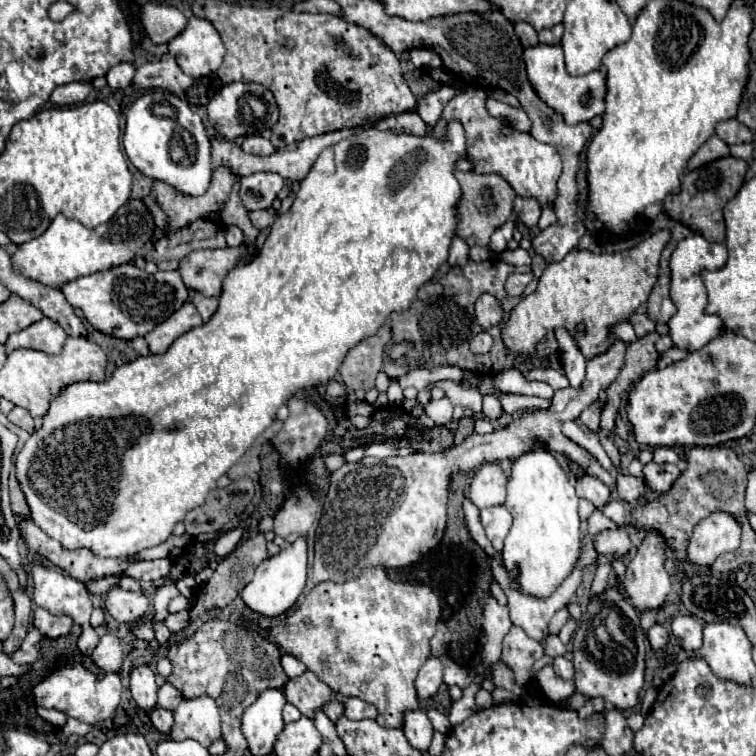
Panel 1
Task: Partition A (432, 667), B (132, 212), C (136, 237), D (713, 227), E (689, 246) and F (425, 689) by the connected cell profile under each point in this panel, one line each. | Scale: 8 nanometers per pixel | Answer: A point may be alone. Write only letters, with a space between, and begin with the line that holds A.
A F
B C
D
E

